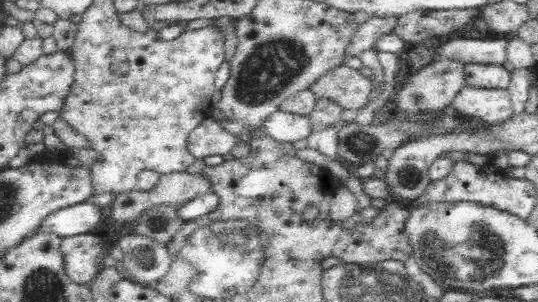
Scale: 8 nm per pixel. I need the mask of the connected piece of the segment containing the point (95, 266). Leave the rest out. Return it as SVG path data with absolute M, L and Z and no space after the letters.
M93 233L64 238L61 252L68 278L76 284L88 285L101 269L101 258L110 244Z

